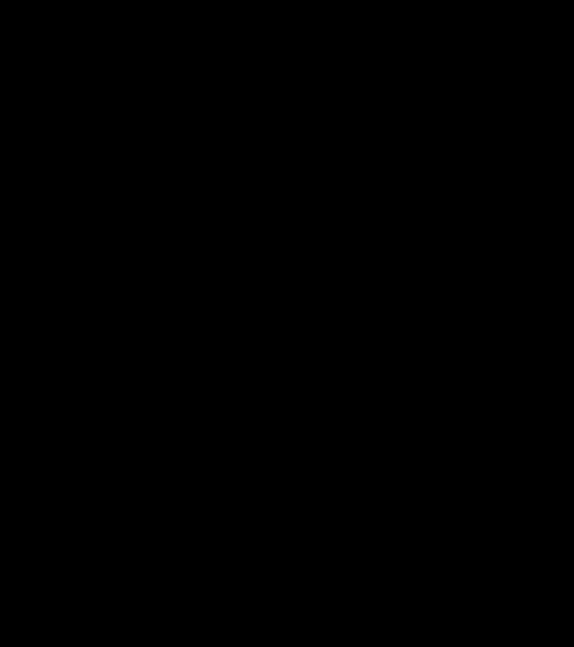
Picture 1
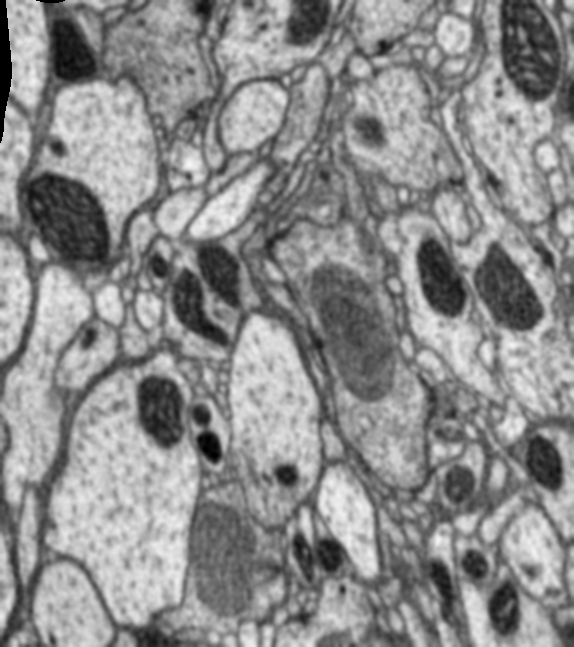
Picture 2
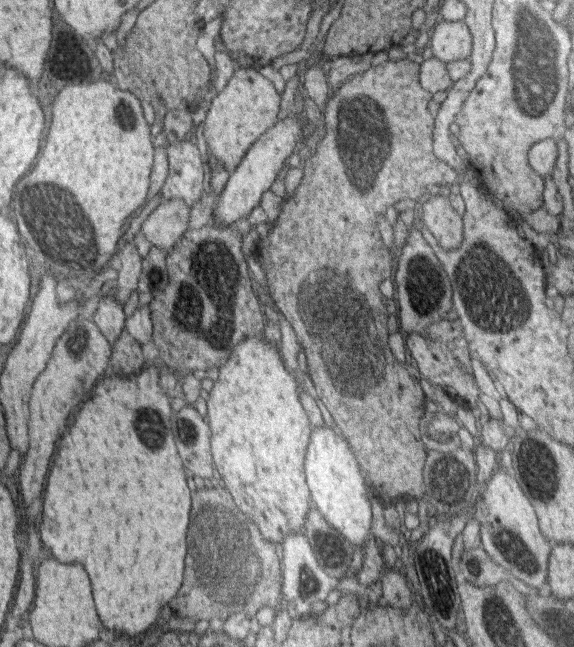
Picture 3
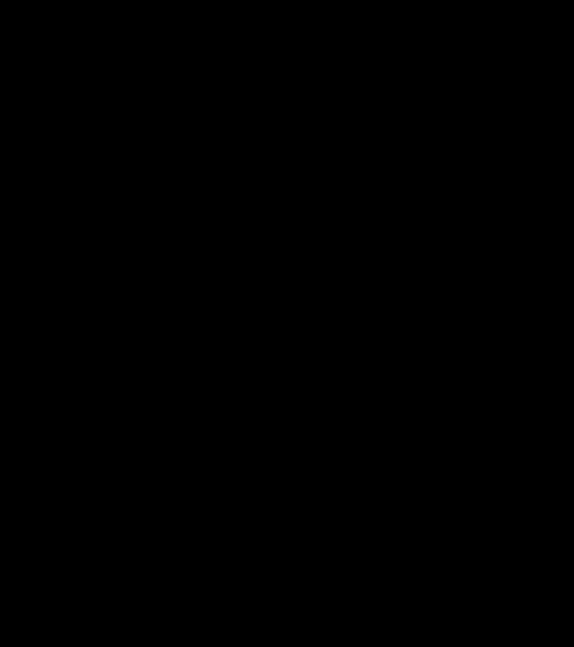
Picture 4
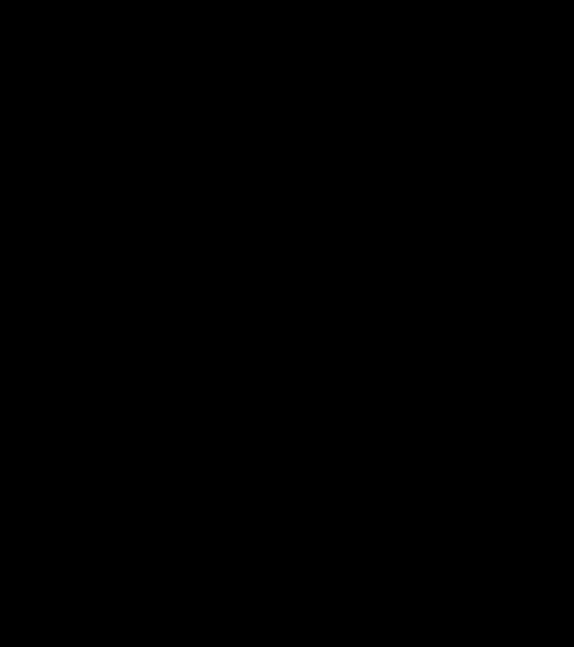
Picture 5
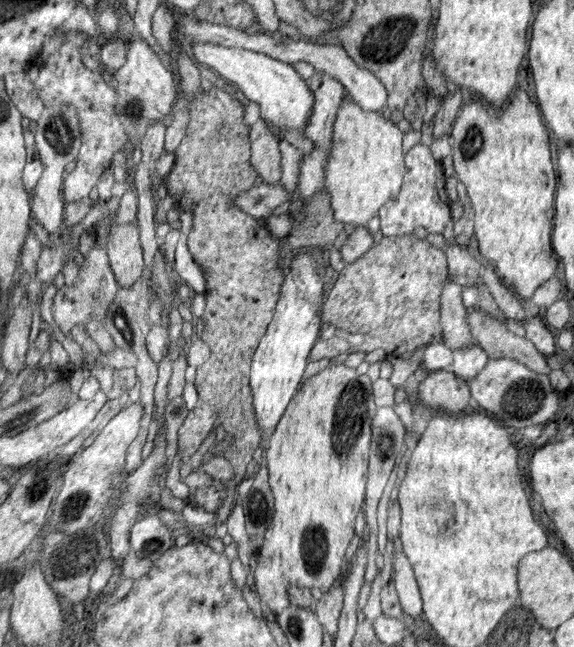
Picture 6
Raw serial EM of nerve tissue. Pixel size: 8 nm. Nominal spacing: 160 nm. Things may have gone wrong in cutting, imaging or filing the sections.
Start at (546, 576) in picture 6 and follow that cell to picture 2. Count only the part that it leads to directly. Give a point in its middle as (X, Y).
(70, 616)

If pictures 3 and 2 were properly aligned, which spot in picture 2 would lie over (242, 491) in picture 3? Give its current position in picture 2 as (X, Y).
(246, 487)

